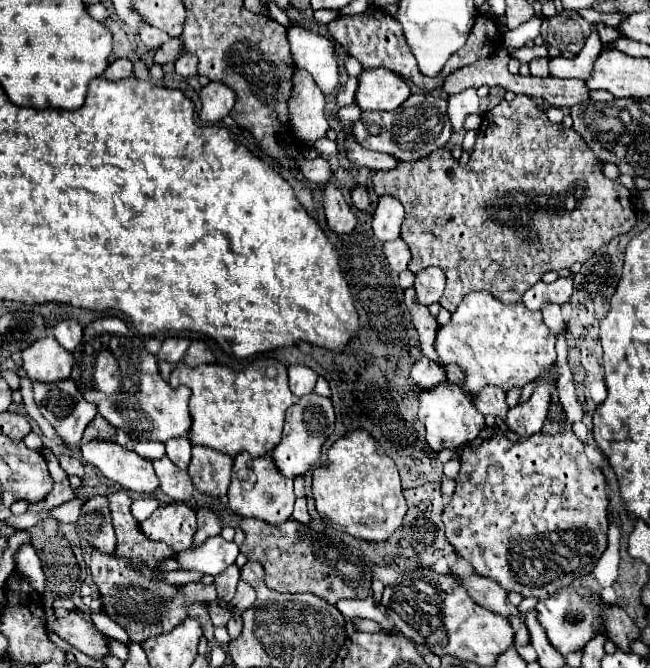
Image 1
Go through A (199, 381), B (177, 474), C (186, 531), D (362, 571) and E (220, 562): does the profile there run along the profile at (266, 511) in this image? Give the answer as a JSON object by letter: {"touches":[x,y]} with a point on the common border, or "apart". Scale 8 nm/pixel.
{"A":{"touches":[251,454]},"B":"apart","C":"apart","D":{"touches":[266,521]},"E":"apart"}

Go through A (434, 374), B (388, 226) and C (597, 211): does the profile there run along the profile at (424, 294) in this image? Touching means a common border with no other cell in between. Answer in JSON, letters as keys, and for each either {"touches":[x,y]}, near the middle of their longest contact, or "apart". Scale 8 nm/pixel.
{"A":"apart","B":"apart","C":{"touches":[443,273]}}

